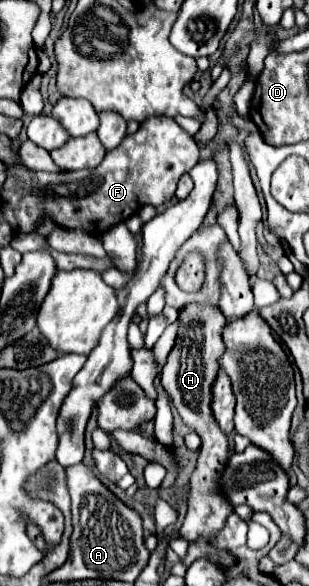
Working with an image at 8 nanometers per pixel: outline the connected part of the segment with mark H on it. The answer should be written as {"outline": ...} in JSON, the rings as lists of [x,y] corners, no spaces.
{"outline":[[[185,305],[185,309],[179,309],[179,329],[175,345],[167,357],[167,363],[161,371],[161,385],[169,393],[173,405],[177,407],[181,419],[189,429],[193,429],[201,437],[201,451],[197,469],[191,475],[191,487],[189,487],[189,511],[185,515],[183,527],[179,529],[179,535],[187,541],[205,539],[211,541],[217,531],[225,527],[225,521],[229,513],[233,513],[233,505],[217,493],[217,481],[221,479],[221,473],[225,471],[225,461],[229,461],[231,451],[227,443],[227,435],[219,429],[219,425],[213,419],[211,413],[211,385],[219,371],[219,357],[225,351],[221,329],[225,327],[225,315],[219,311],[217,305]]]}

